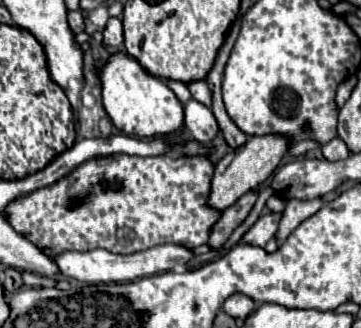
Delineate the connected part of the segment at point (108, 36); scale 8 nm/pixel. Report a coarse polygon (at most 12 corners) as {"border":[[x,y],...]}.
{"border":[[108,18],[102,36],[104,44],[124,46],[120,18]]}

